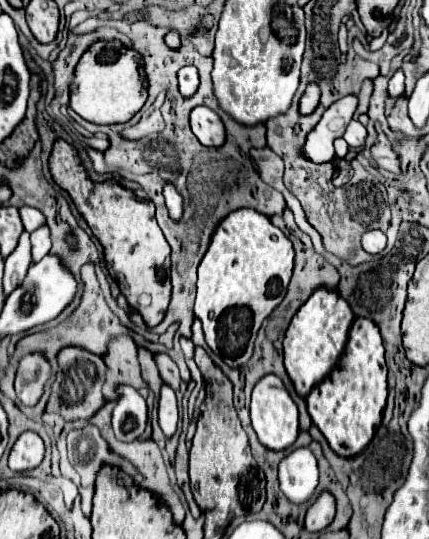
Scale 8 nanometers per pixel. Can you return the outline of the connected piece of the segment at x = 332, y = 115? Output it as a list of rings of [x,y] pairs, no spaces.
[[[348,94],[334,102],[324,114],[318,126],[308,134],[306,144],[302,148],[304,156],[312,162],[332,162],[334,160],[334,146],[332,142],[344,134],[344,128],[352,120],[352,114],[358,106],[358,96]]]

